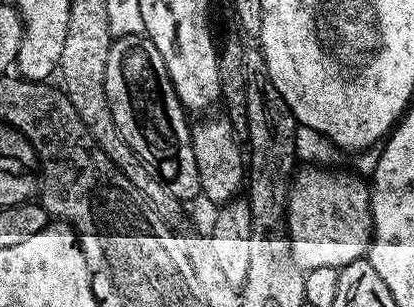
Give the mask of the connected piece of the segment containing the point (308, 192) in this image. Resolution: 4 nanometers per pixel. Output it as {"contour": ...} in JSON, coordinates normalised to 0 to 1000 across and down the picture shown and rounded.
{"contour":[[[727,560],[700,603],[688,681],[688,743],[713,779],[710,831],[744,834],[742,873],[800,860],[821,879],[843,853],[879,844],[901,765],[899,616],[889,590],[857,567],[807,573],[800,560]]]}

